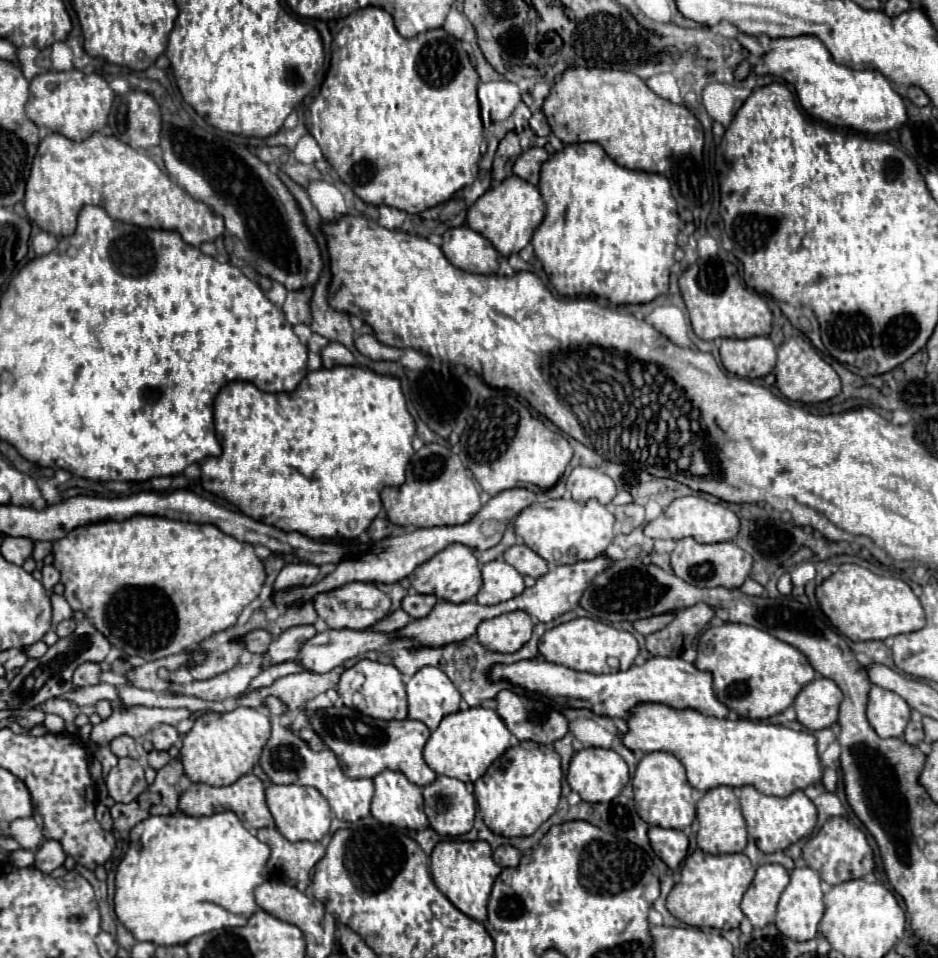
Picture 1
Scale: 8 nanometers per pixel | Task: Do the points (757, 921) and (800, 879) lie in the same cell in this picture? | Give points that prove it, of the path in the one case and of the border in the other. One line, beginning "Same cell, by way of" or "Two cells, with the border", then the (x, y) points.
Two cells, with the border (775, 922), (780, 895), (790, 882), (790, 871)

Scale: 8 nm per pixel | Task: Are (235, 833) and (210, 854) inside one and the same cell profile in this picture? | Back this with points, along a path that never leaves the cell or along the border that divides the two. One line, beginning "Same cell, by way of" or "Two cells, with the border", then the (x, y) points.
Same cell, by way of (222, 844)

